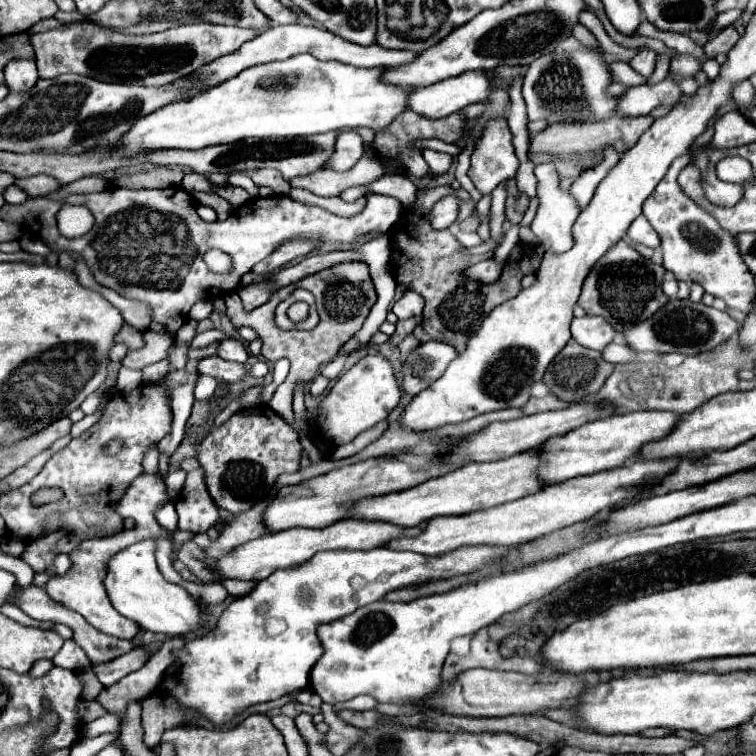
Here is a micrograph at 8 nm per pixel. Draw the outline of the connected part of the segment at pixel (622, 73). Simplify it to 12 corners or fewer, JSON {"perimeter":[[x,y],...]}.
{"perimeter":[[627,62],[609,66],[613,80],[627,86],[645,84]]}

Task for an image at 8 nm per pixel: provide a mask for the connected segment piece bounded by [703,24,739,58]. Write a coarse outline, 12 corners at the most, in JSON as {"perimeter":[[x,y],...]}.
{"perimeter":[[735,26],[723,28],[703,46],[707,58],[727,54],[739,40]]}

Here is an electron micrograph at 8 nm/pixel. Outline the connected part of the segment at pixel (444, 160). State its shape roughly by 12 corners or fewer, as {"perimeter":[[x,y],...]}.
{"perimeter":[[423,150],[433,174],[447,172],[453,156]]}

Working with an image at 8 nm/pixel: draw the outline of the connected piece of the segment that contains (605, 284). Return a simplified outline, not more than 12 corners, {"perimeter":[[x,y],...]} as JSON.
{"perimeter":[[621,240],[577,304],[617,334],[669,298],[665,268]]}

